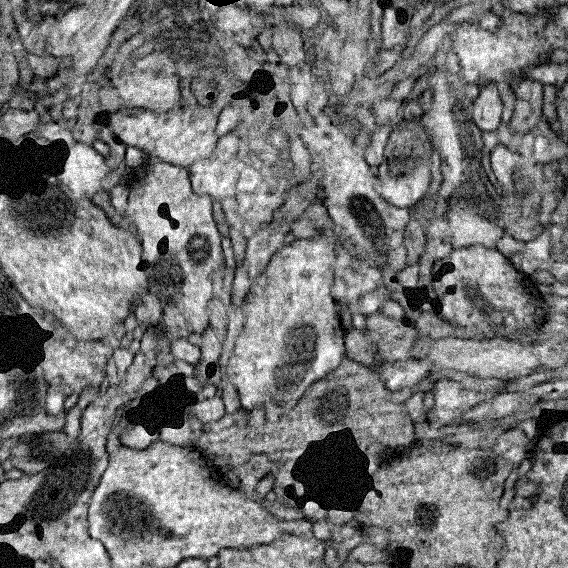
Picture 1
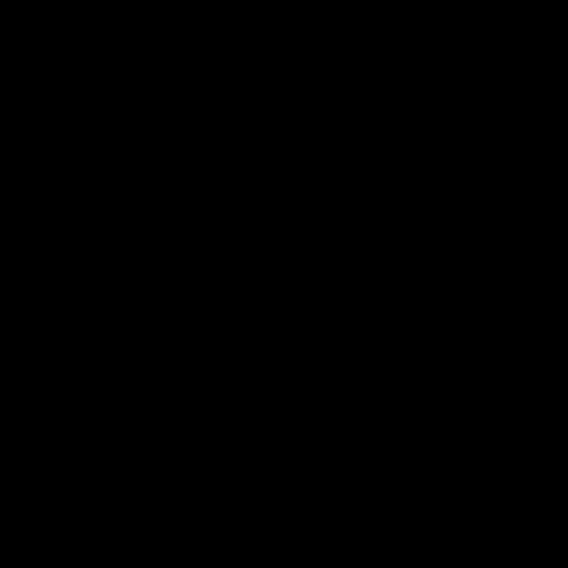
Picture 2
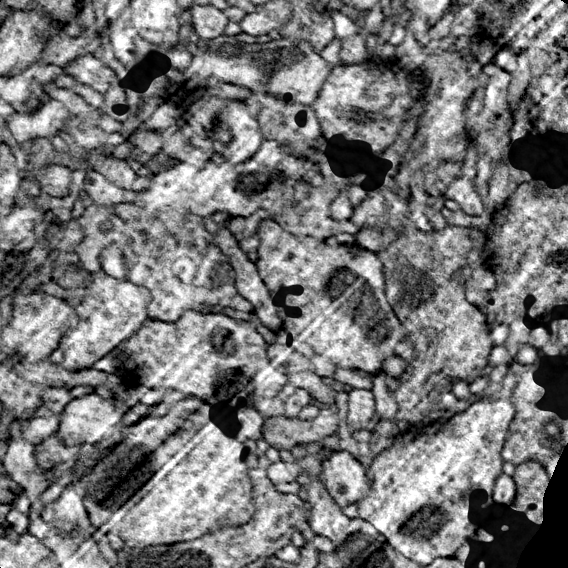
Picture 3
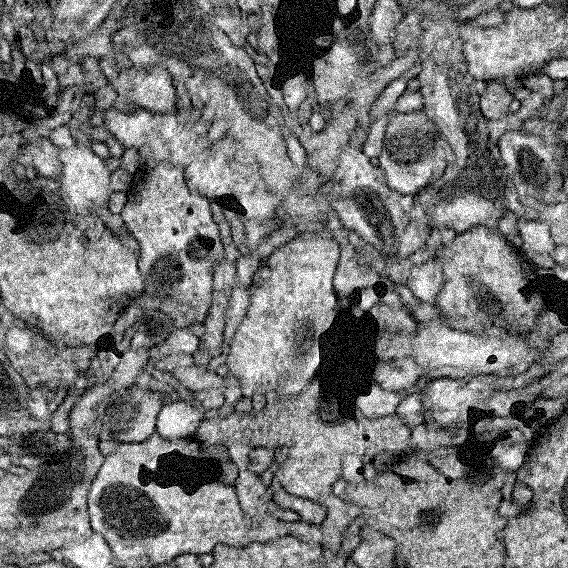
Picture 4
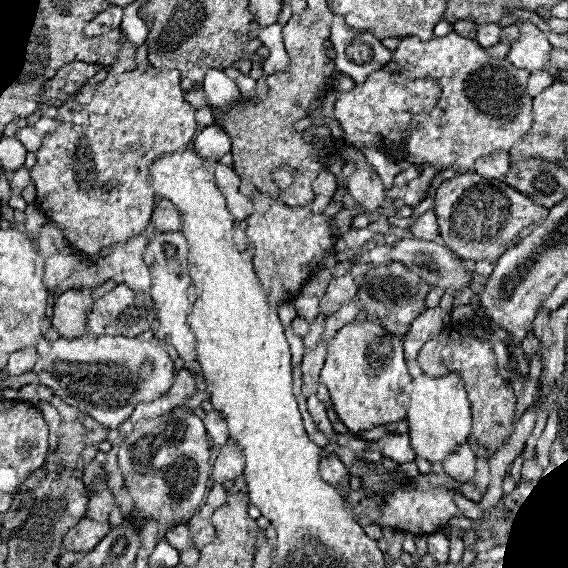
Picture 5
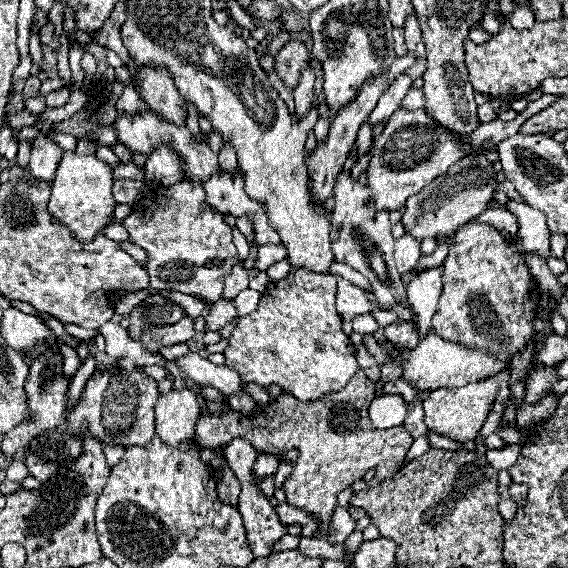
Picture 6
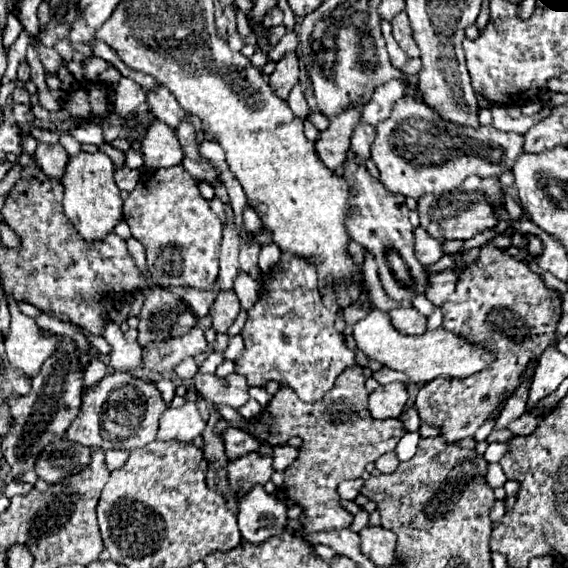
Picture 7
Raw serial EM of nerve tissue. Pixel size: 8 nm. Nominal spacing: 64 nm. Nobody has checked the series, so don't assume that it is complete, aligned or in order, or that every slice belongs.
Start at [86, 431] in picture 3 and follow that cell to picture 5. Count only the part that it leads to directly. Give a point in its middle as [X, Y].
[438, 418]

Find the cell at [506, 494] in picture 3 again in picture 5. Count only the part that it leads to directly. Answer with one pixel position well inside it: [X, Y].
[466, 27]

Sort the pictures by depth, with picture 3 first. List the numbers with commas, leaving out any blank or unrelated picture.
3, 1, 4, 6, 7, 5

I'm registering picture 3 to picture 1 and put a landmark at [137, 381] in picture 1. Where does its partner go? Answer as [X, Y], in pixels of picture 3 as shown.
[303, 465]

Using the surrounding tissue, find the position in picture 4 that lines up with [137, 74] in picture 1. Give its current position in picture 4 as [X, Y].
[130, 67]

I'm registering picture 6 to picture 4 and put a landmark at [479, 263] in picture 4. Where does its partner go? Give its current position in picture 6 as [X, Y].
[472, 261]

